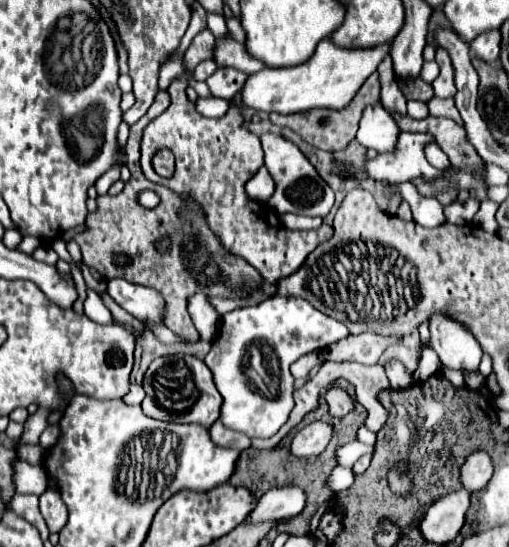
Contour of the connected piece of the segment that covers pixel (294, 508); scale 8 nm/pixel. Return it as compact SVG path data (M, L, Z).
M296 484L274 486L260 496L248 520L266 522L274 518L290 518L290 516L296 516L304 508L304 504L306 504L306 494L300 486Z

